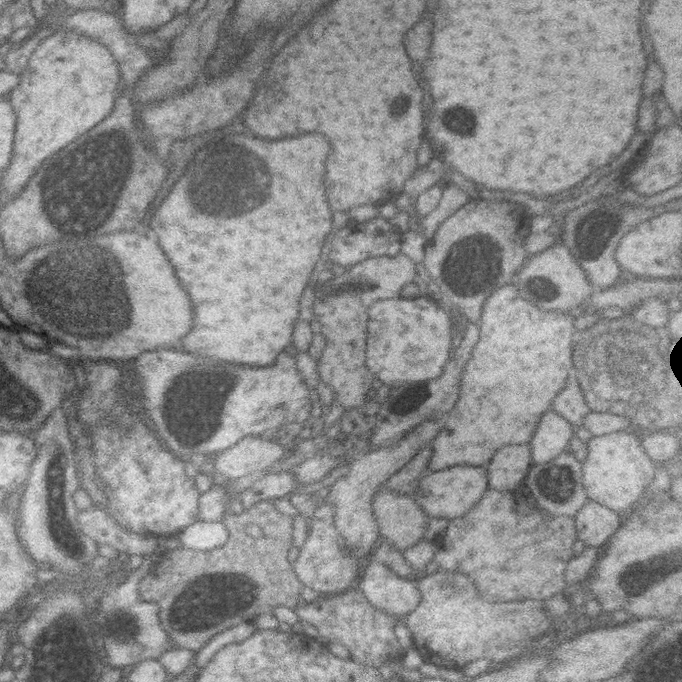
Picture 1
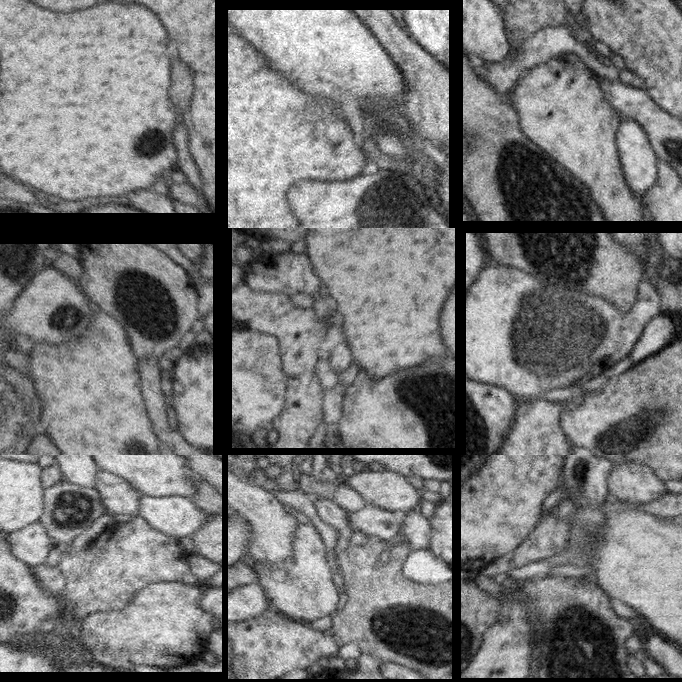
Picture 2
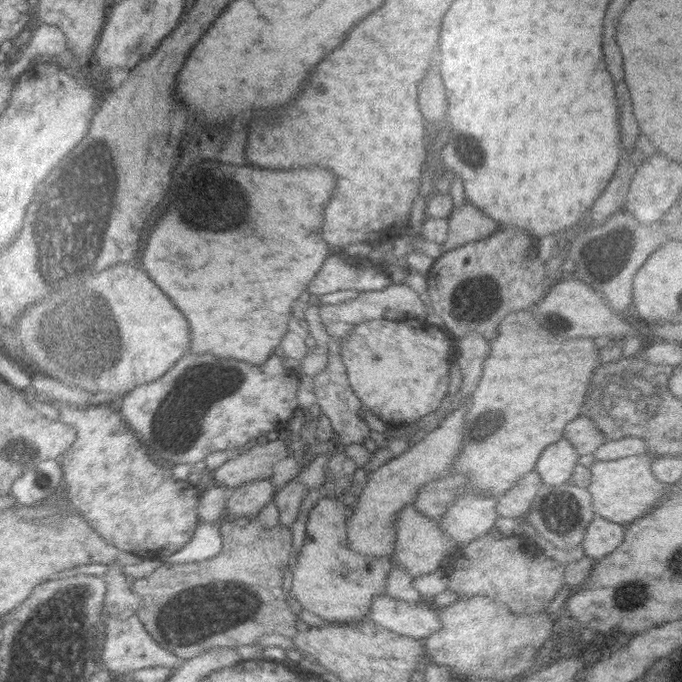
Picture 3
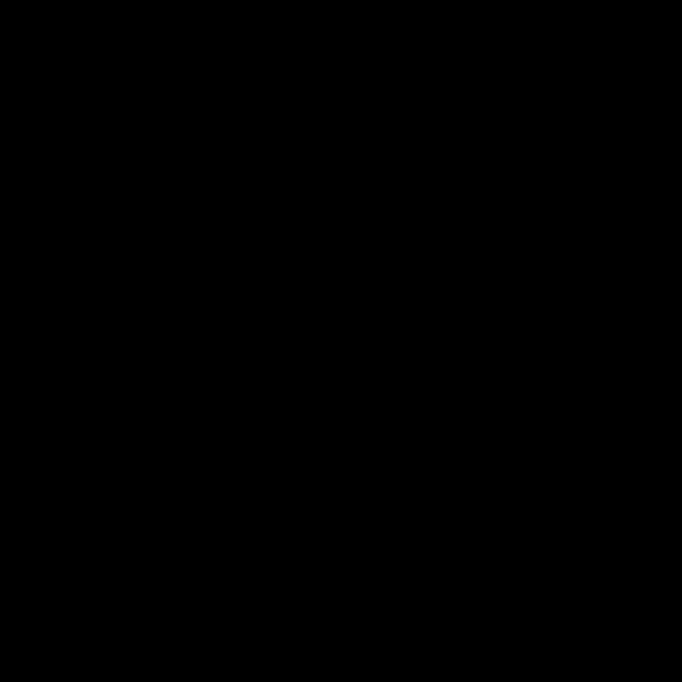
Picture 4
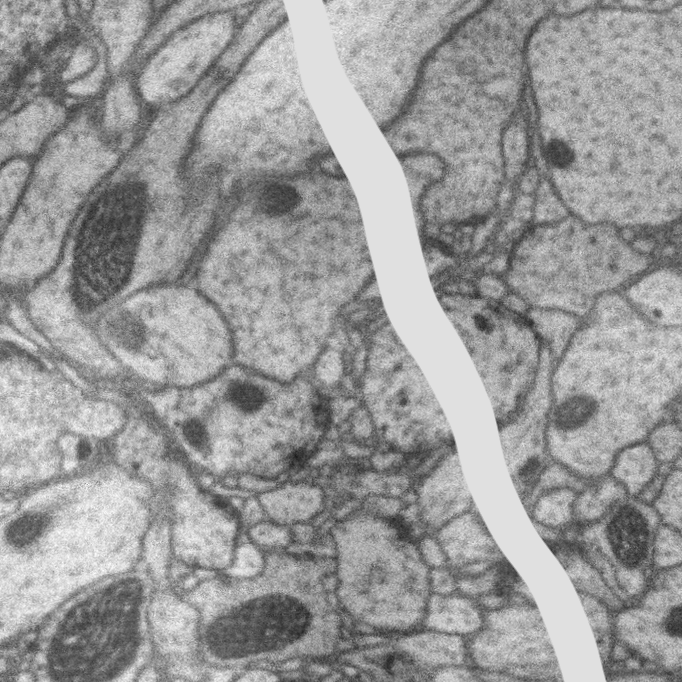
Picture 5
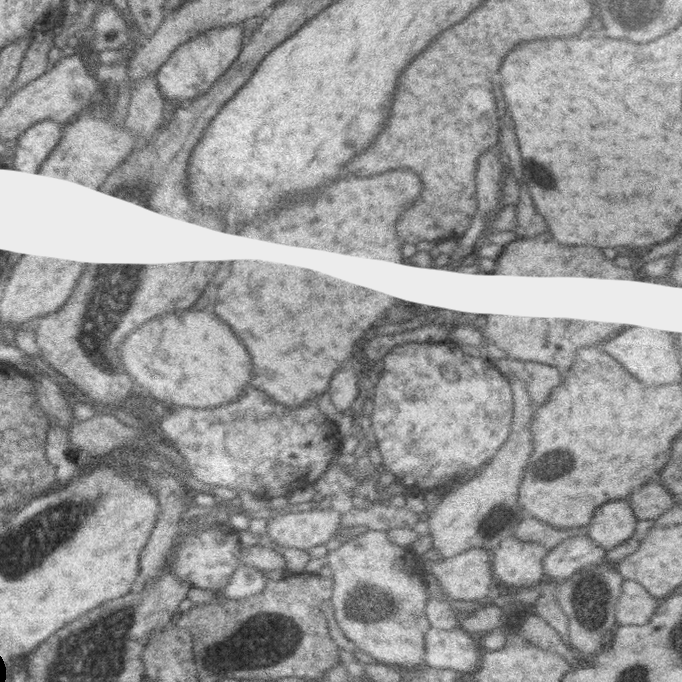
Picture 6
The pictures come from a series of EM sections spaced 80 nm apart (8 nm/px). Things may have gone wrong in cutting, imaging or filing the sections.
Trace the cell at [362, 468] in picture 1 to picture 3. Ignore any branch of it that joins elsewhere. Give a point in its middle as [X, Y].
[372, 525]

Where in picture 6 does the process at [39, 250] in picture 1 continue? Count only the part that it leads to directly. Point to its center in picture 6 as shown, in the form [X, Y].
[186, 358]

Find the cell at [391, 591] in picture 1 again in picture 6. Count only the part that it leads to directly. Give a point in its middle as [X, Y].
[452, 650]

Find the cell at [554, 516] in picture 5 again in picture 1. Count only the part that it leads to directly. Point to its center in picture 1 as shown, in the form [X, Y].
[456, 492]

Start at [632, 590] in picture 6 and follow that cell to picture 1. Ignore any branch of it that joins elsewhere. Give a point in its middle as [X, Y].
[595, 525]

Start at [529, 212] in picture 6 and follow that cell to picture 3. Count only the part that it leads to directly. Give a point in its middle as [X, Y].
[465, 225]

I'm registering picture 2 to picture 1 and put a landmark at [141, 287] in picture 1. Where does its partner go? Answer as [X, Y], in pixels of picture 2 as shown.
[500, 319]

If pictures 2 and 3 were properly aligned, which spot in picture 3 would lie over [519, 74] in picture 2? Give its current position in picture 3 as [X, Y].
[89, 75]

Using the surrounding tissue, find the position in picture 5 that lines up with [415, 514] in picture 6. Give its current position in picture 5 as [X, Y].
[412, 482]

